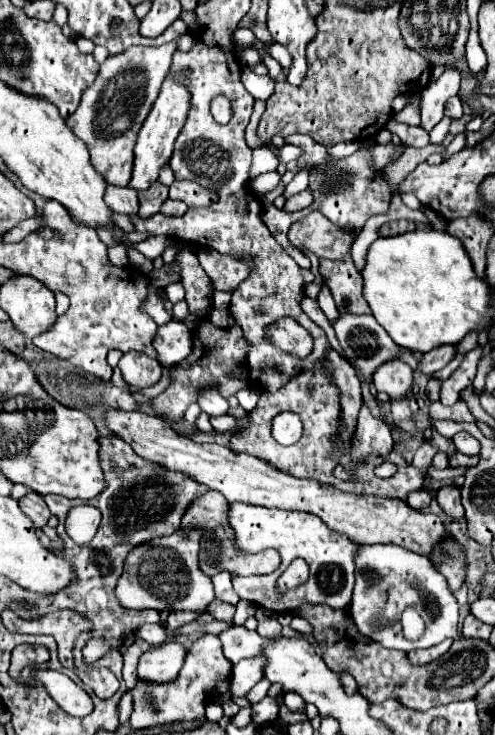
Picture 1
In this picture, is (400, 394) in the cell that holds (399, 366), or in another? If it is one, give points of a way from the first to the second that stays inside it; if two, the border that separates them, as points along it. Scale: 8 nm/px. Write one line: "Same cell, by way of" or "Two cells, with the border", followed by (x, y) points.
Same cell, by way of (397, 389)

